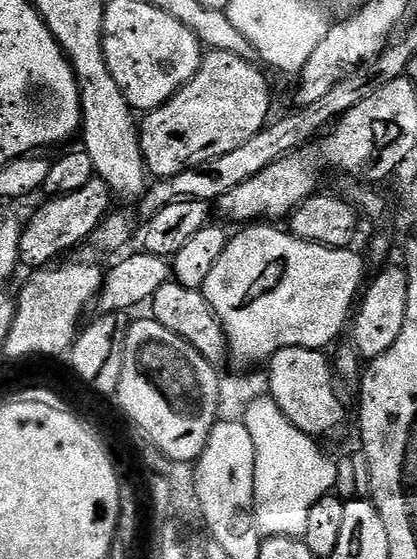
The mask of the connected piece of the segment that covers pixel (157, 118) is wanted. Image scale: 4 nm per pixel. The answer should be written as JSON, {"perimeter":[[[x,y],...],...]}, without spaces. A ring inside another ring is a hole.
{"perimeter":[[[213,49],[205,52],[199,71],[165,105],[151,110],[145,116],[148,118],[139,122],[140,146],[149,174],[156,179],[182,175],[182,171],[190,171],[198,167],[198,163],[218,159],[218,155],[226,155],[234,151],[234,147],[242,147],[242,143],[264,130],[270,121],[268,112],[272,109],[272,89],[263,71],[259,64],[242,59],[230,51]]]}

